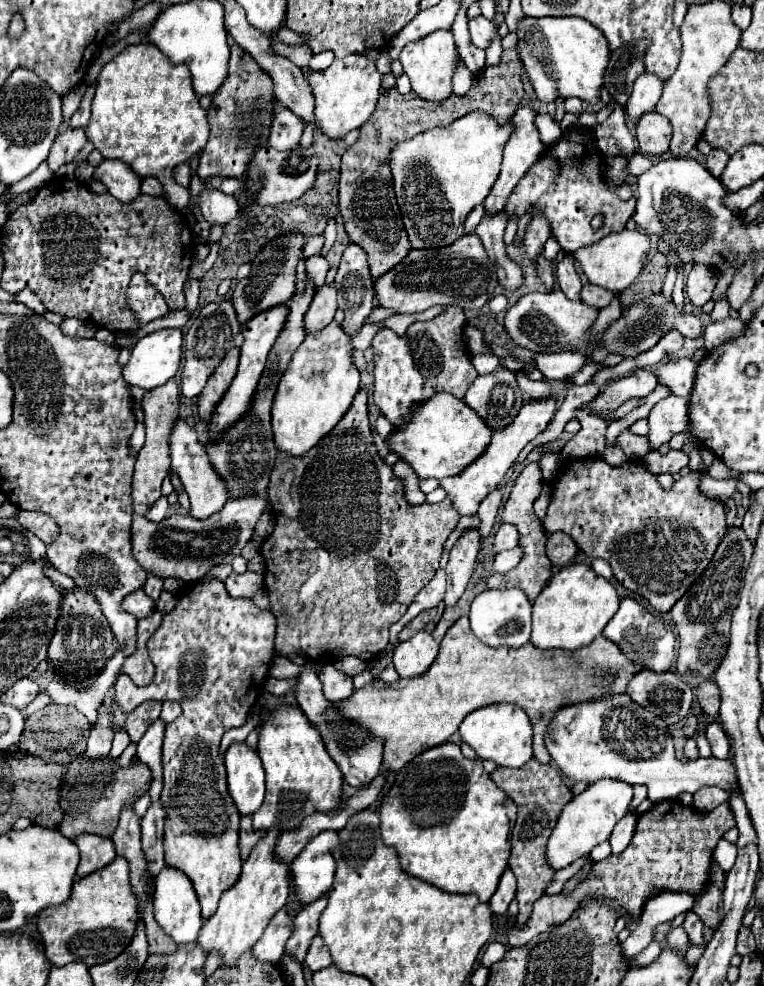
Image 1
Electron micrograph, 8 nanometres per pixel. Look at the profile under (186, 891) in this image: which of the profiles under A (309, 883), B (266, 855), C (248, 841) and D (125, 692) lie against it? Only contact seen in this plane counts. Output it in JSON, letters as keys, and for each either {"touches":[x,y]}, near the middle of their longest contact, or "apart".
{"A":"apart","B":{"touches":[200,931]},"C":"apart","D":{"touches":[192,887]}}

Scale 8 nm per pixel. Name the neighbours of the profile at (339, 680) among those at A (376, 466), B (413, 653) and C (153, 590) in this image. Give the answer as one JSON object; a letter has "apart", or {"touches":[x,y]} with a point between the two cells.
{"A":{"touches":[327,662]},"B":"apart","C":"apart"}

